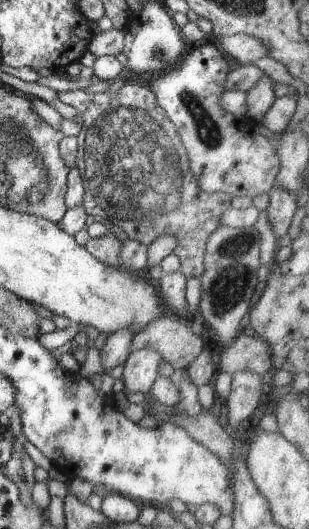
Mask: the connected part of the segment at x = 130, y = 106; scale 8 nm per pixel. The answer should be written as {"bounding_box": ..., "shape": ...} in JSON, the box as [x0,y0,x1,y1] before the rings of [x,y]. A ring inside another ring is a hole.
{"bounding_box":[57,80,233,279],"shape":[[[135,80],[125,82],[119,91],[92,93],[80,89],[58,91],[57,96],[60,102],[76,108],[83,120],[80,135],[77,137],[80,144],[76,152],[76,164],[80,171],[80,180],[84,181],[86,189],[82,204],[84,212],[88,216],[96,216],[96,220],[103,220],[108,224],[114,222],[126,232],[128,239],[136,240],[140,244],[150,245],[158,236],[164,234],[174,236],[178,246],[173,253],[181,260],[179,271],[187,279],[201,277],[205,269],[204,254],[208,238],[220,226],[222,214],[231,208],[233,196],[200,190],[194,174],[190,172],[184,144],[172,122],[168,120],[166,112],[158,106],[154,92],[150,92],[145,82]]]}

